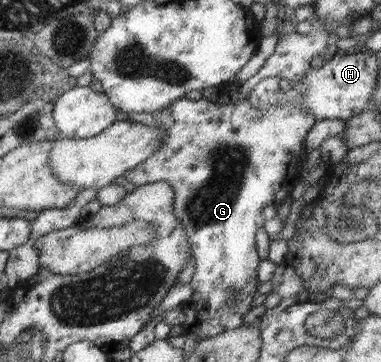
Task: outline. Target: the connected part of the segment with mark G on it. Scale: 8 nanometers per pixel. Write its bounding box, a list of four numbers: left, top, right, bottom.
[124,26,335,340]

